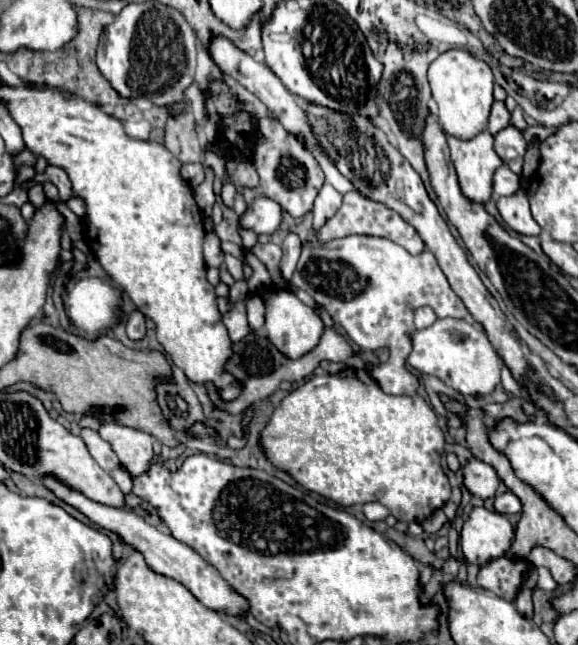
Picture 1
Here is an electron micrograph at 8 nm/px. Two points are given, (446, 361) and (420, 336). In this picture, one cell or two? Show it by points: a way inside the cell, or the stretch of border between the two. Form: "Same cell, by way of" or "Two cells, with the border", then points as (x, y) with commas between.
Same cell, by way of (447, 355)

